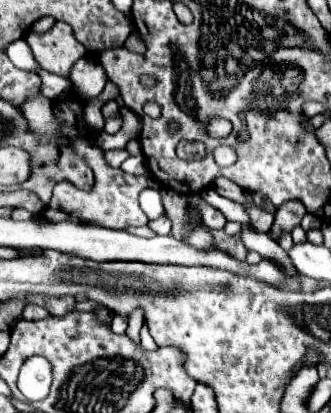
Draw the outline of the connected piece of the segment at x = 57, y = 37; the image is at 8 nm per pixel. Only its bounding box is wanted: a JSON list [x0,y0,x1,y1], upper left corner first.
[25,20,87,78]

